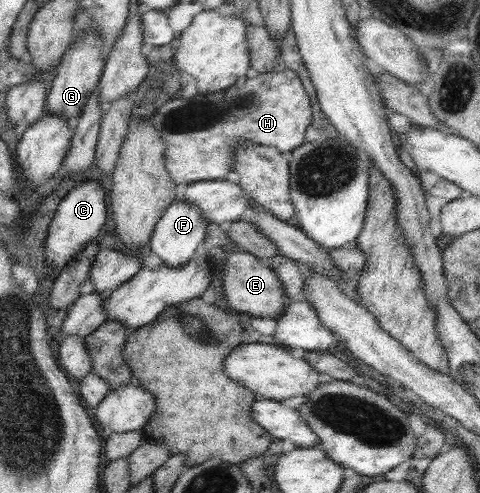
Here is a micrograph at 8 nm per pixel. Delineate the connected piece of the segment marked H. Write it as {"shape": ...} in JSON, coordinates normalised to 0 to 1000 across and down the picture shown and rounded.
{"shape":[[[590,140],[581,146],[560,144],[554,148],[540,148],[540,152],[527,158],[515,158],[502,174],[481,172],[465,183],[444,189],[427,189],[425,193],[419,189],[408,189],[402,197],[396,197],[390,203],[360,201],[348,205],[344,211],[338,211],[331,219],[327,219],[327,223],[319,227],[317,235],[310,237],[315,254],[319,254],[319,260],[327,262],[327,268],[331,268],[331,278],[335,278],[335,282],[340,282],[340,290],[344,290],[344,304],[340,304],[340,335],[344,335],[344,347],[352,351],[352,359],[360,363],[365,404],[369,408],[377,408],[385,381],[390,381],[396,373],[415,367],[454,367],[469,361],[479,361],[481,312],[485,312],[485,304],[494,300],[494,292],[502,292],[502,288],[531,288],[531,292],[544,292],[544,296],[565,296],[569,300],[577,300],[577,304],[585,310],[608,306],[613,300],[619,300],[619,296],[627,296],[633,288],[631,270],[635,268],[635,260],[648,252],[648,241],[650,223],[646,217],[644,199],[640,189],[633,185],[629,166],[615,146],[606,146],[598,140]]]}

